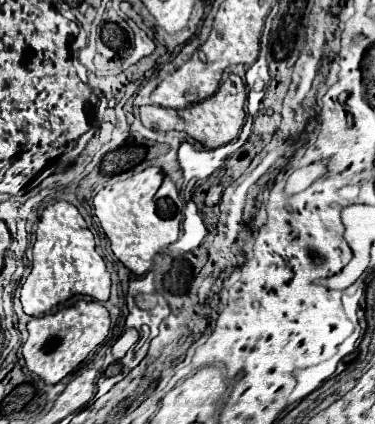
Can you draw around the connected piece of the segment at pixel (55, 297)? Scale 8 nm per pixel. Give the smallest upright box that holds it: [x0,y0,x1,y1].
[20,202,110,316]

